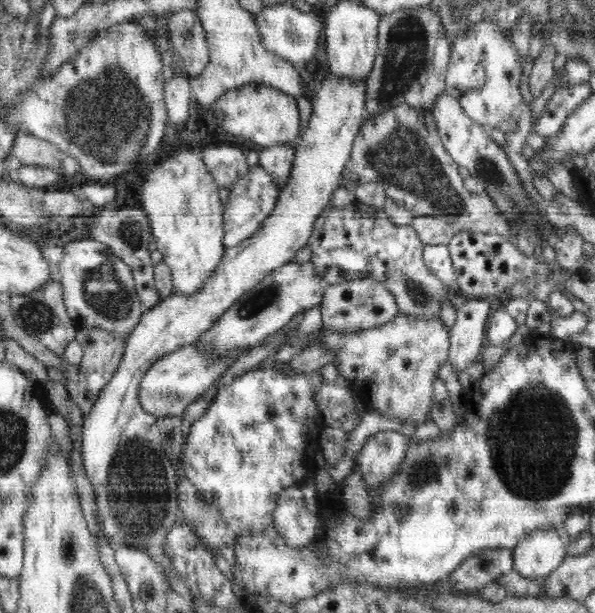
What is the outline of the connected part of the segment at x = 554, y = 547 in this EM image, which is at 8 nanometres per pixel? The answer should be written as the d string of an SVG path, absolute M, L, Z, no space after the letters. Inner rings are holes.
M538 529L521 538L512 554L514 569L526 578L540 580L567 557L566 542L558 529Z

